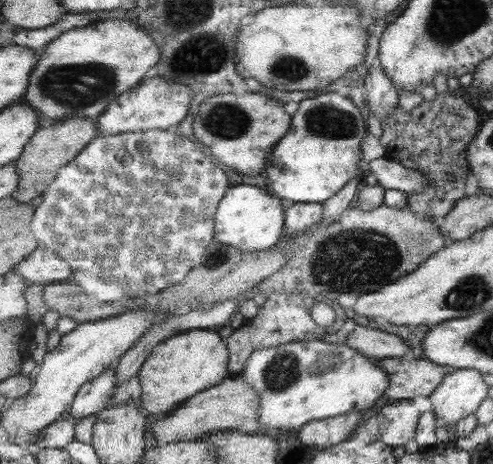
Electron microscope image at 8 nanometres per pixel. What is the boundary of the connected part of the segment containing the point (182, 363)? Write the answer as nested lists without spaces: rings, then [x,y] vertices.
[[[192,329],[174,334],[154,346],[139,373],[142,386],[141,405],[155,419],[168,416],[189,397],[202,390],[213,388],[228,374],[228,349],[212,331]]]

